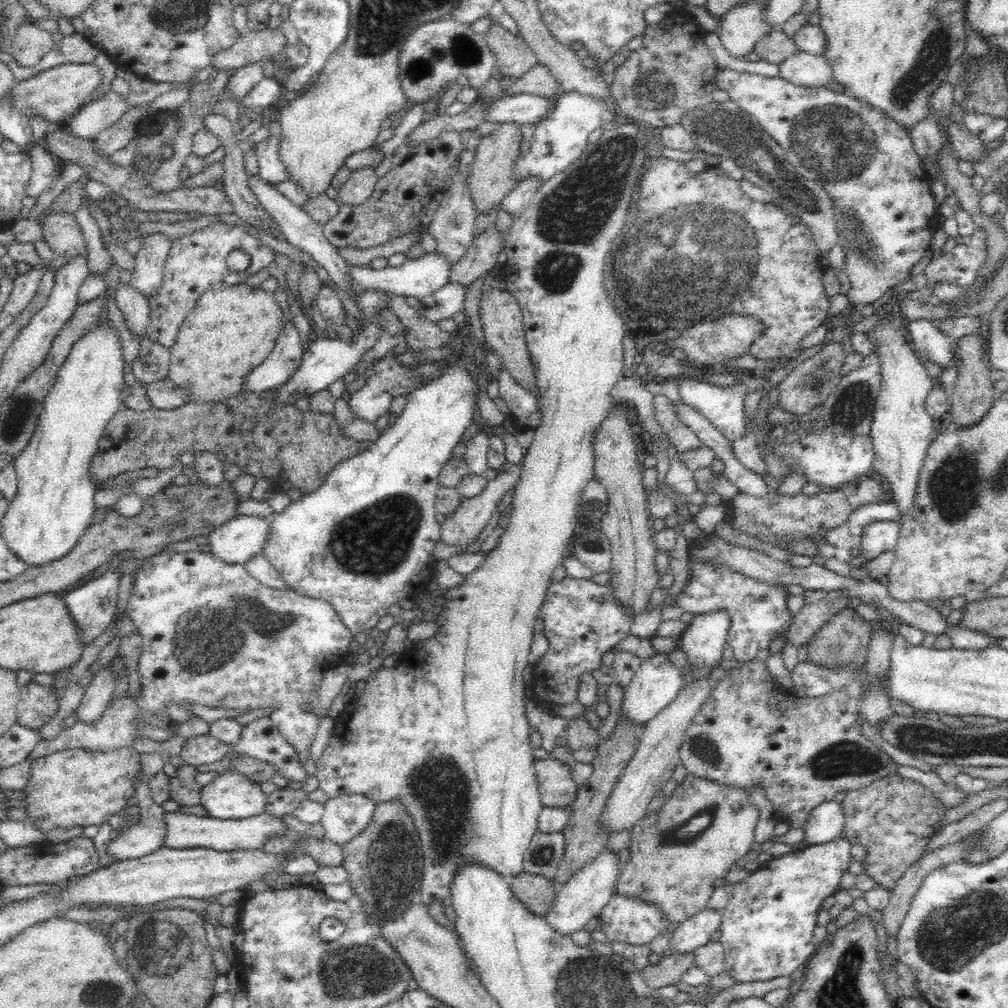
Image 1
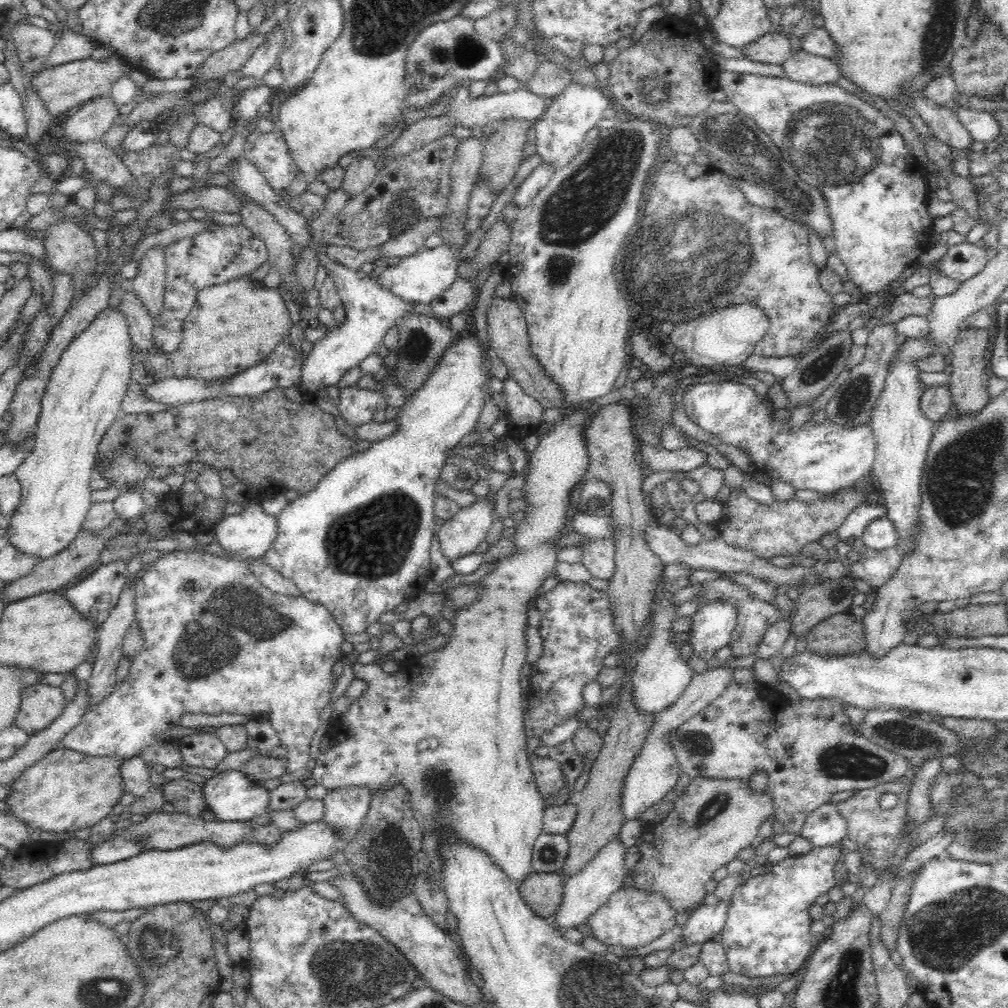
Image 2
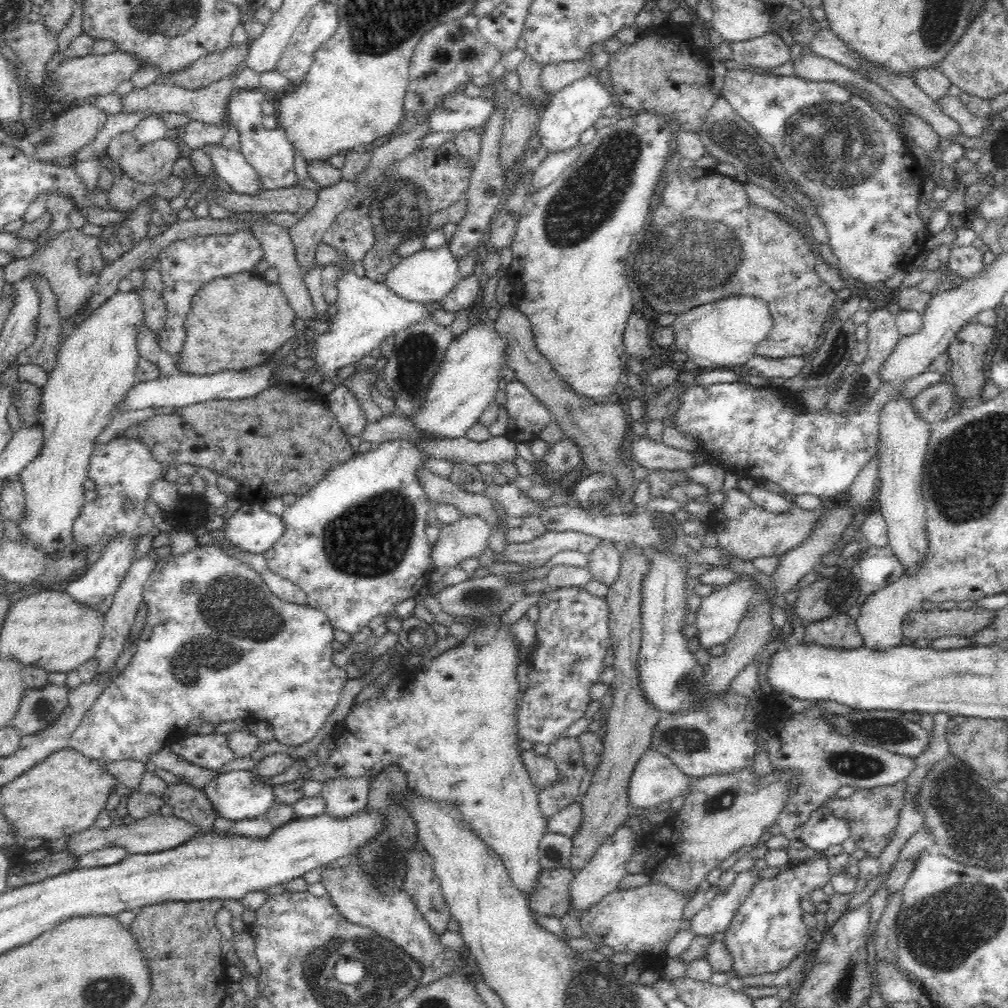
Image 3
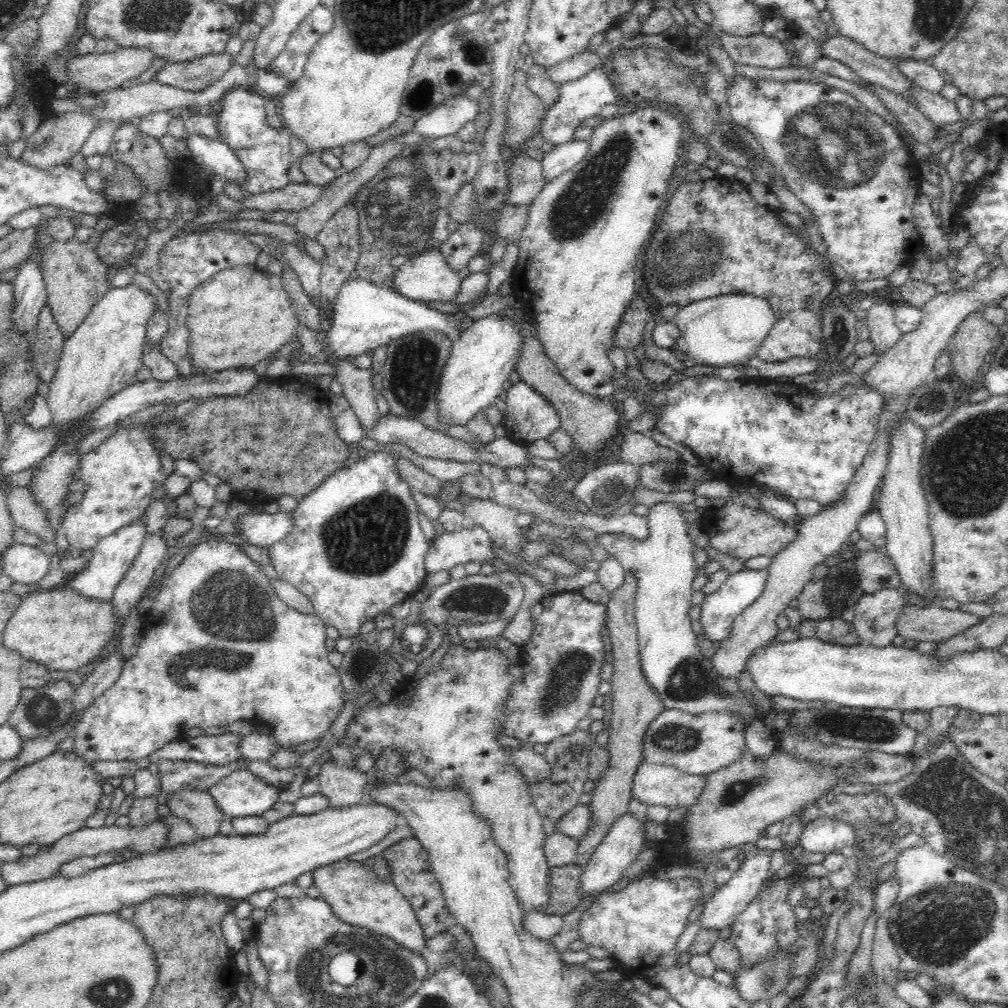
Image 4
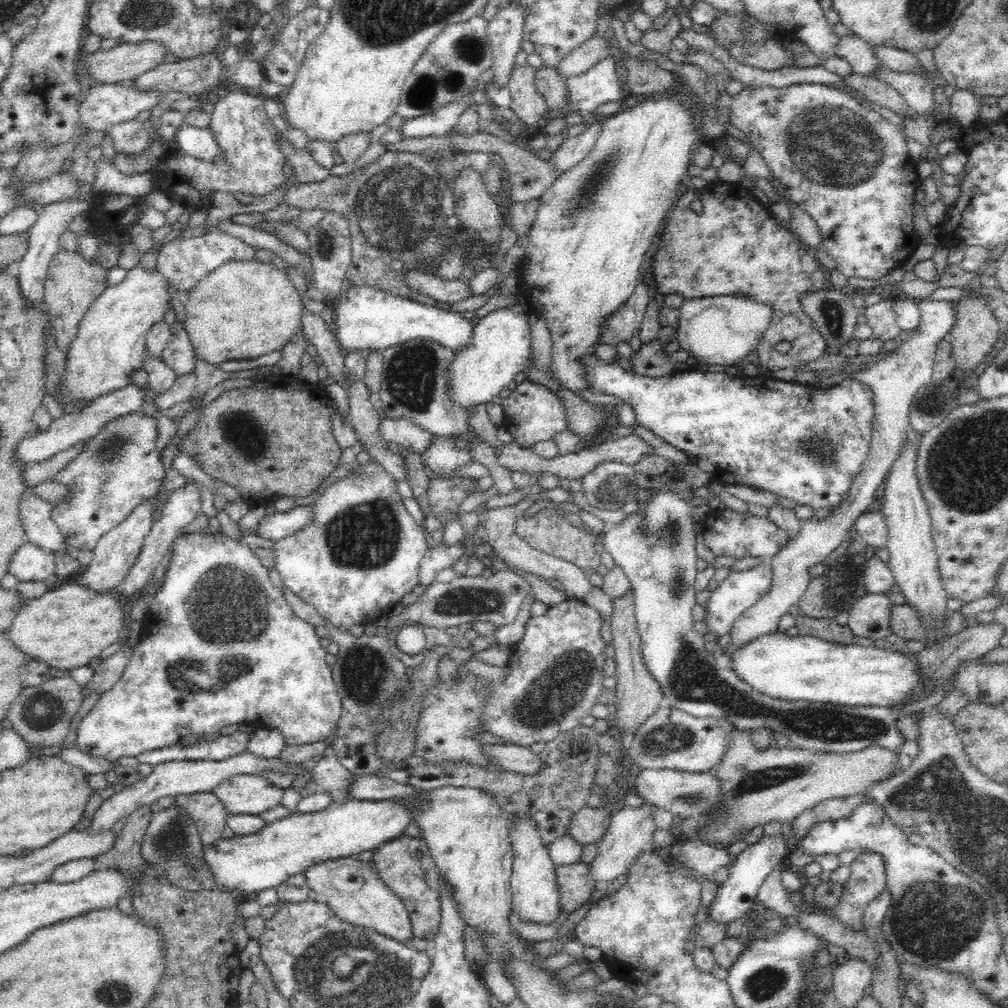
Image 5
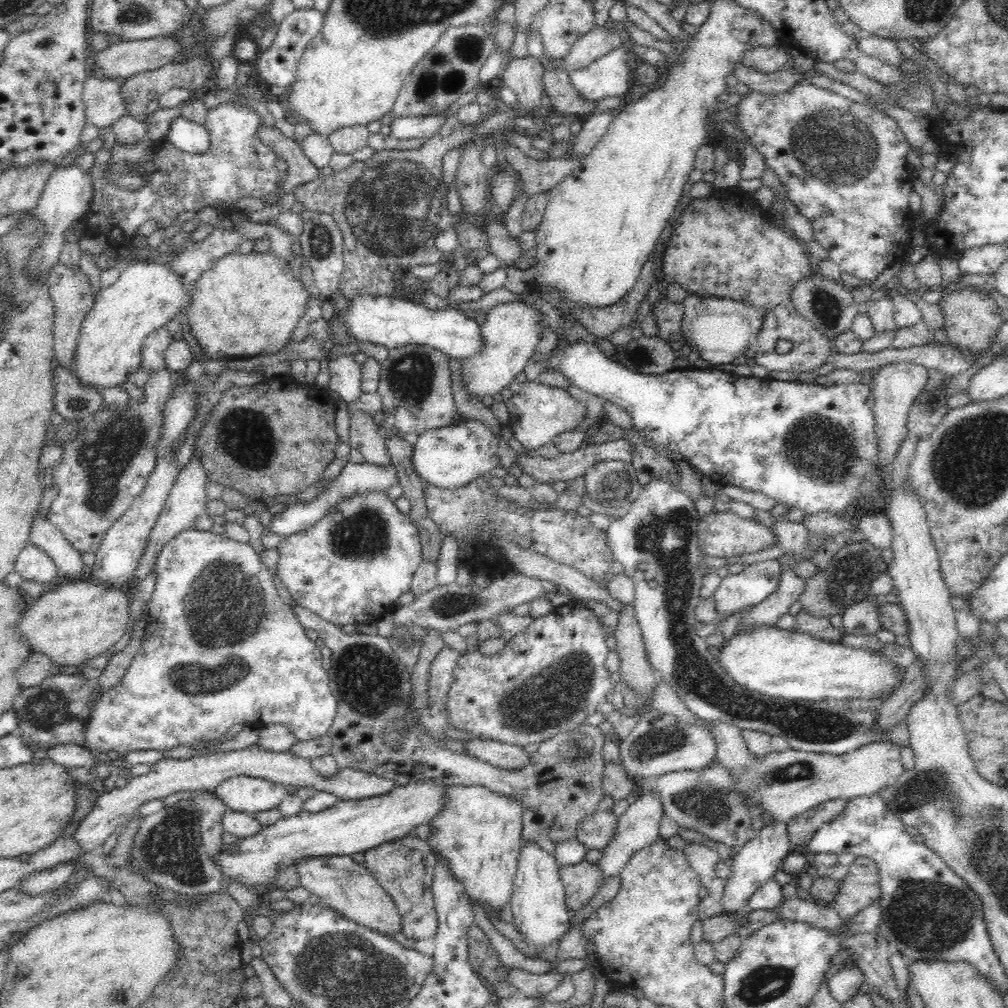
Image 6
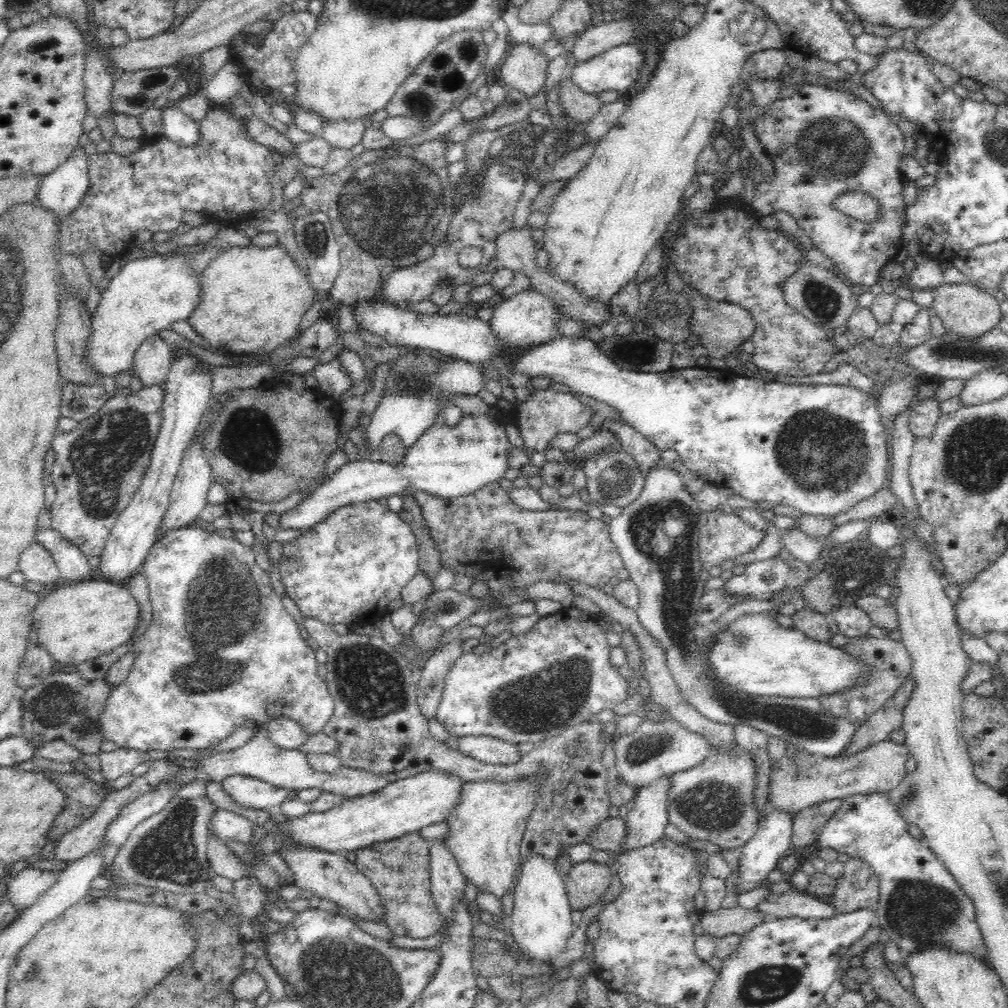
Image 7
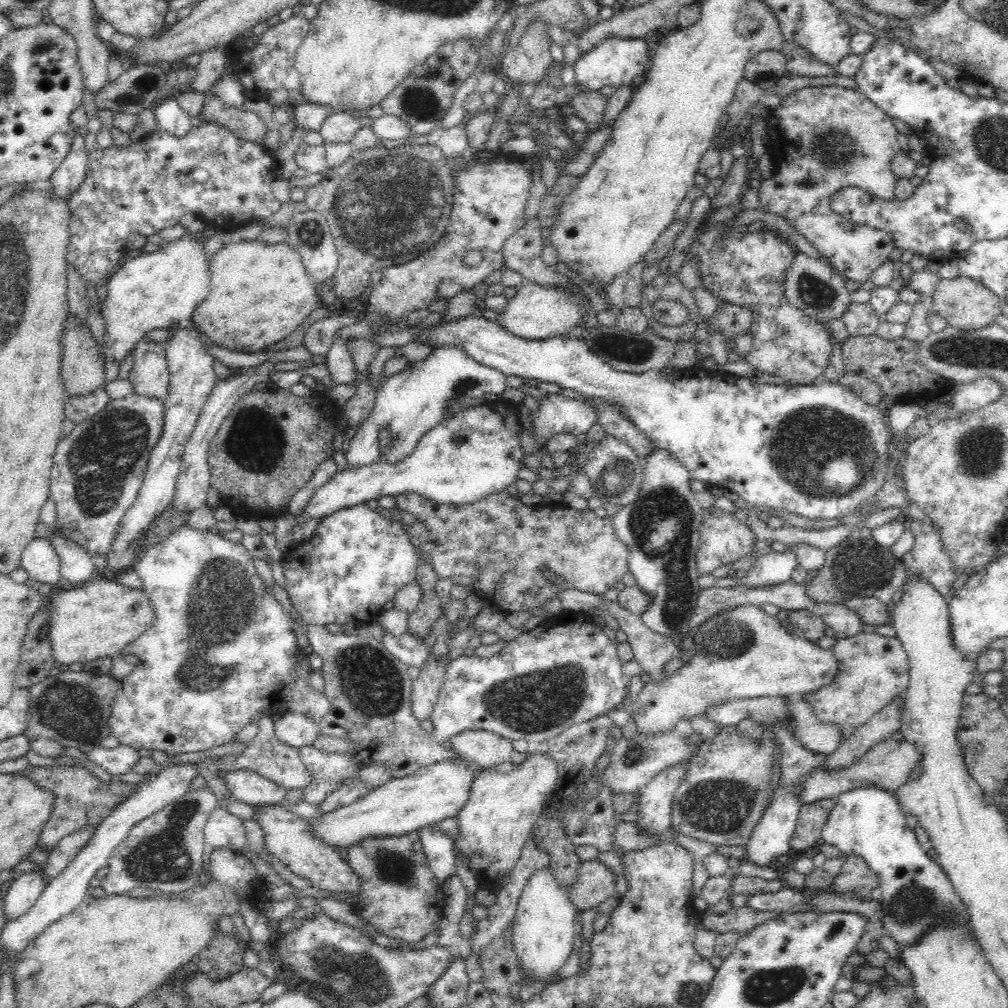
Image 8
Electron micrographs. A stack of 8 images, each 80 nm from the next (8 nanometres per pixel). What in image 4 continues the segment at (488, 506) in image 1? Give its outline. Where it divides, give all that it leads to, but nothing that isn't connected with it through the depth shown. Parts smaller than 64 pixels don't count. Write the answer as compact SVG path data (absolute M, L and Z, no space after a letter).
M476 525L471 527L464 526L463 529L455 533L442 533L438 538L433 539L426 553L424 560L424 567L427 576L440 572L448 572L457 565L464 566L465 562L474 561L477 565L488 562L494 566L496 572L512 571L519 577L523 576L525 572L520 566L509 565L502 559L498 558L493 551L493 544L484 528Z

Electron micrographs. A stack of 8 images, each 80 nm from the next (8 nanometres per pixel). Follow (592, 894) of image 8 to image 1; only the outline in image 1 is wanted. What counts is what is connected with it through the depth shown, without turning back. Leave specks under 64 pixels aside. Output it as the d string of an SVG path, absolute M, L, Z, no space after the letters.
M520 873L512 881L512 892L532 913L544 917L549 913L558 888L552 878L530 873Z

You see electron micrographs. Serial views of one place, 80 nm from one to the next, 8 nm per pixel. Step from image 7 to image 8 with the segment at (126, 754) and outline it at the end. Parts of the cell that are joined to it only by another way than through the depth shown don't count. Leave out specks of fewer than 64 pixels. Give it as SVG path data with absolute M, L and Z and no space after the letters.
M98 745L87 753L87 758L108 770L110 774L126 774L130 772L134 762L140 758L136 749L128 745L118 745L115 748L106 748Z

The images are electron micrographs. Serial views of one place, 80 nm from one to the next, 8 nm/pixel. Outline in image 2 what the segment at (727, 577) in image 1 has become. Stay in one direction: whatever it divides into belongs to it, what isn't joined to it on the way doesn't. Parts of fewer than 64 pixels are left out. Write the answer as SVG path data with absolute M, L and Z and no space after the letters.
M714 580L714 582L704 583L702 594L696 597L696 599L699 605L717 599L724 599L724 601L728 601L736 607L736 611L738 611L738 624L736 624L736 630L732 634L732 642L730 642L729 646L734 656L738 658L742 656L750 657L755 654L768 626L772 626L775 622L782 620L780 610L776 610L768 602L762 602L762 600L753 597L746 586L740 586L740 584L732 582L732 580Z

